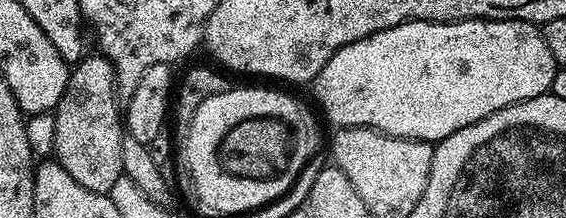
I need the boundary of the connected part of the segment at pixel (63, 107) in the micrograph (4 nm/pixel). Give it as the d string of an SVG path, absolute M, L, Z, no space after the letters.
M98 52L88 53L79 62L74 63L73 69L67 75L67 87L65 92L61 96L59 105L55 107L53 111L56 124L56 140L55 149L53 153L54 161L61 164L61 168L65 168L65 172L69 172L69 176L73 176L73 180L77 180L77 184L81 184L81 188L89 188L89 192L97 192L98 194L110 195L113 184L117 184L117 180L124 177L124 172L122 168L122 138L125 133L125 122L121 117L121 103L119 101L119 95L117 93L117 87L115 84L115 66L109 59L103 57L102 54Z

